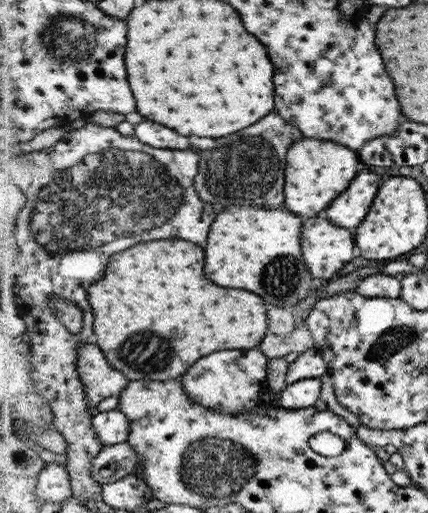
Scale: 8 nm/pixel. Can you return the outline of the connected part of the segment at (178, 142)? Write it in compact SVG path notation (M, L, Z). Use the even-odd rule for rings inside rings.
M146 121L146 123L138 125L137 129L136 136L140 137L143 143L149 144L154 148L164 147L164 149L176 150L190 149L192 147L192 143L190 143L188 137L180 135L178 131L174 131L170 127L152 123L152 121Z

